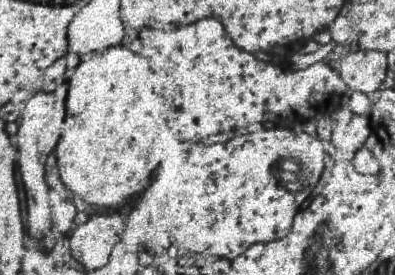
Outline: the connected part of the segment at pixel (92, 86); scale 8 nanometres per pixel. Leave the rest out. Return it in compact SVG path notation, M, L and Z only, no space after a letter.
M110 47L82 59L70 81L66 99L68 121L54 151L60 163L60 177L75 193L73 203L78 212L86 205L118 210L128 199L141 196L148 189L152 169L164 157L164 133L172 115L174 97L176 77L168 71L154 71L142 55L126 47Z

